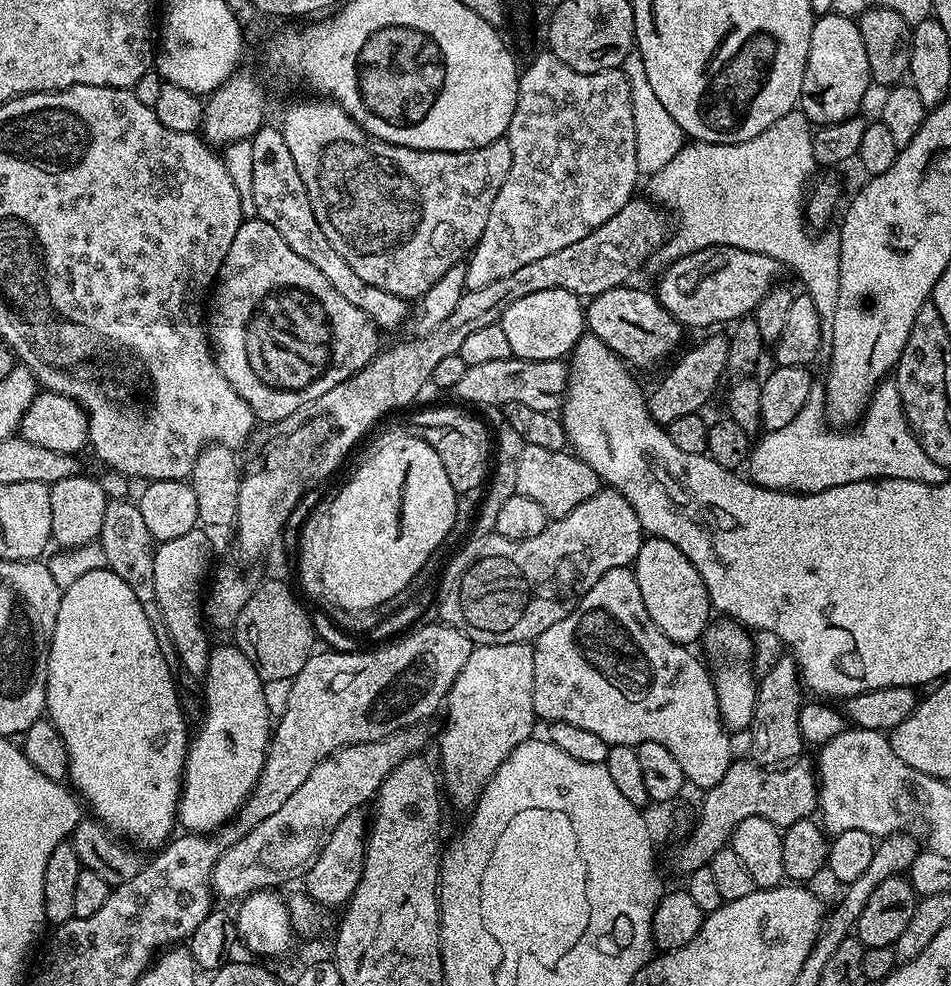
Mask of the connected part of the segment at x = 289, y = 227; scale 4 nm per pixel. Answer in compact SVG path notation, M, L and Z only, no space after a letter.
M265 126L259 128L251 138L252 149L254 150L254 206L256 216L261 220L270 222L278 234L282 234L286 246L294 250L294 254L306 258L322 275L330 281L330 286L346 298L346 302L354 302L362 314L366 314L376 324L377 329L396 328L404 319L410 316L409 301L398 294L390 294L386 290L378 290L378 286L370 286L350 270L346 258L330 246L330 238L322 234L318 222L312 213L310 198L306 194L306 186L298 174L298 166L294 166L294 158L290 155L290 146L286 146L286 138L279 127L271 128Z

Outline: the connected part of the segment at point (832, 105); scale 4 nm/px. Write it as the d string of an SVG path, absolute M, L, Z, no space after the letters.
M829 14L819 17L813 23L810 34L810 54L806 58L806 74L802 78L799 111L803 112L804 117L816 126L840 124L861 111L860 103L863 102L868 88L872 87L870 62L866 62L866 46L862 46L859 23L850 16Z

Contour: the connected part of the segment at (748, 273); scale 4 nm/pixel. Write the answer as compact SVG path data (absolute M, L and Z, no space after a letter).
M706 247L690 255L680 256L665 268L656 286L657 296L671 316L687 329L708 328L724 322L730 324L751 315L777 283L779 272L782 272L781 264L764 252L740 250L738 247Z

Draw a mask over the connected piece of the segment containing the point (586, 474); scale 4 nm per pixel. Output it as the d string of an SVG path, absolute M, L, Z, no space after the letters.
M525 444L522 454L519 455L516 491L519 495L538 502L538 506L542 506L542 510L550 518L570 514L574 506L594 498L594 494L601 487L600 476L594 474L594 470L590 470L590 466L571 451L555 452L542 446Z

